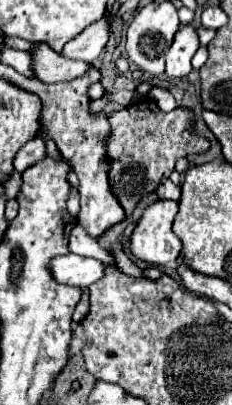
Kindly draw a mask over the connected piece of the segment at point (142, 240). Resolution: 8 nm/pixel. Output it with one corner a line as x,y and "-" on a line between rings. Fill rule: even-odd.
156,201
144,209
130,237
130,251
134,257
150,265
166,265
180,257
182,241
172,231
176,213
176,201

